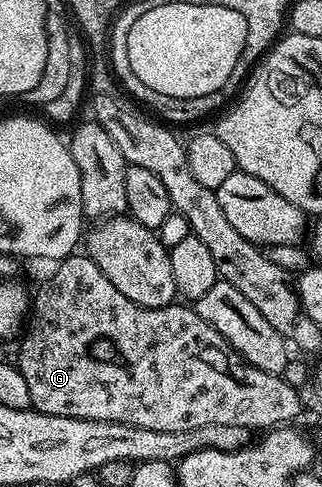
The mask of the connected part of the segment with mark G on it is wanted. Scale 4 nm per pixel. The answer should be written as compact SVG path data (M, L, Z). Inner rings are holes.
M71 254L57 265L58 268L46 280L46 285L32 296L32 311L28 317L28 327L21 337L22 349L18 352L16 366L20 374L24 374L24 382L28 382L28 394L32 408L44 415L60 415L64 418L96 419L108 423L124 423L128 426L144 427L154 431L188 431L197 427L213 425L240 426L251 432L269 430L273 427L287 425L294 422L304 409L300 402L298 389L284 382L279 373L266 372L256 369L249 364L242 355L230 345L193 307L182 302L173 302L165 308L142 308L136 302L129 301L104 276L104 271L96 262L92 262L85 254Z

